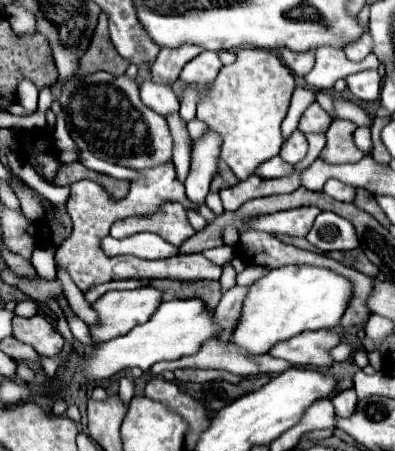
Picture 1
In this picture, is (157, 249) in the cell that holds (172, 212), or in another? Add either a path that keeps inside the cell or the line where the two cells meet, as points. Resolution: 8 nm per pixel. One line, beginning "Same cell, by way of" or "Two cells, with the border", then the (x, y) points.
Two cells, with the border (110, 234), (113, 237), (122, 239), (142, 232), (156, 233), (157, 235), (160, 235), (165, 241), (171, 243), (171, 245), (178, 247)

